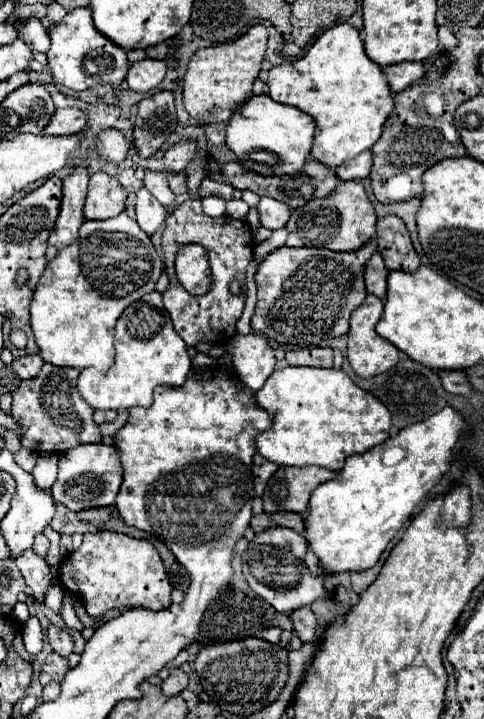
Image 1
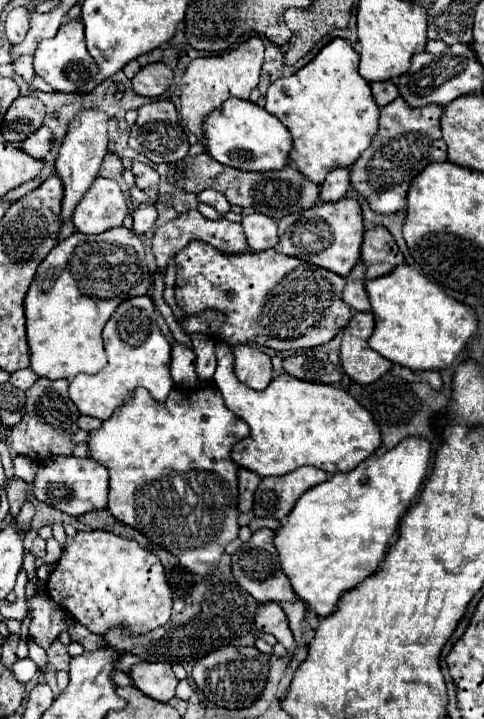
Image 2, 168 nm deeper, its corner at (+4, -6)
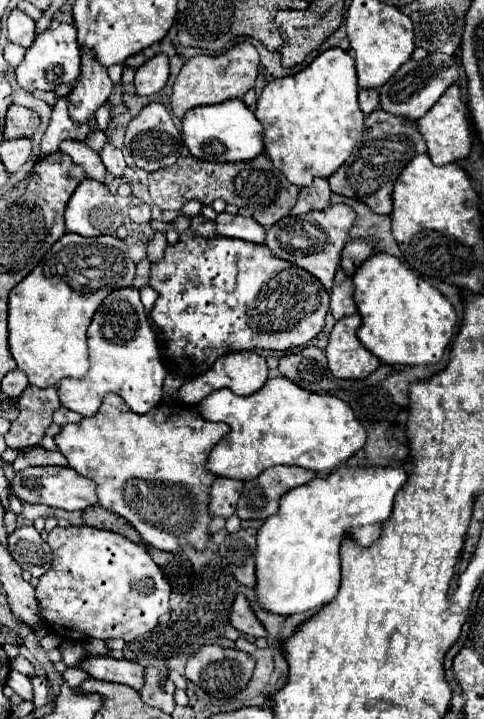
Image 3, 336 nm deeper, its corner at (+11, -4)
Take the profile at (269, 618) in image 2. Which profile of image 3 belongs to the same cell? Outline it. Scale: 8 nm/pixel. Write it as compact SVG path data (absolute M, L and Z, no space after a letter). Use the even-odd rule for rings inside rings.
M238 593L238 597L234 597L232 609L230 609L230 625L234 629L238 629L242 635L248 635L248 637L266 637L266 629L254 617L248 599L242 593Z

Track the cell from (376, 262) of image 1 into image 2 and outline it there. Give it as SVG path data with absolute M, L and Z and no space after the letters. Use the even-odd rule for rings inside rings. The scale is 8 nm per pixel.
M359 261L353 267L351 275L347 275L347 287L343 291L343 299L355 311L371 311L369 295L365 289L365 271L367 271L367 265L363 261Z

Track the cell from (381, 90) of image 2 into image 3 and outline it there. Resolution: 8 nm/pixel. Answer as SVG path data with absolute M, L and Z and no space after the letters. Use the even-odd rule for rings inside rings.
M362 89L360 95L358 95L358 101L360 101L360 109L362 109L364 115L368 115L368 113L372 113L372 111L376 111L380 107L376 89Z

